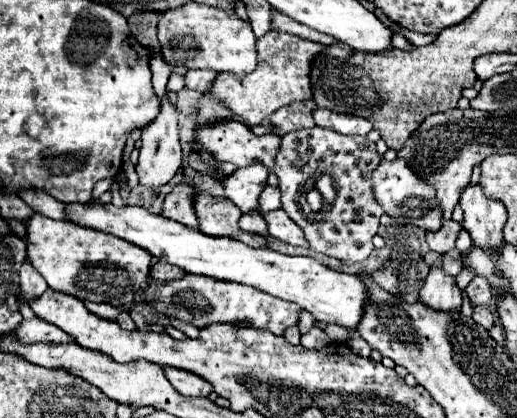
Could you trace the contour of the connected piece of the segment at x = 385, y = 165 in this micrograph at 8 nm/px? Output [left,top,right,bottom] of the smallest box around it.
[373,159,443,231]

